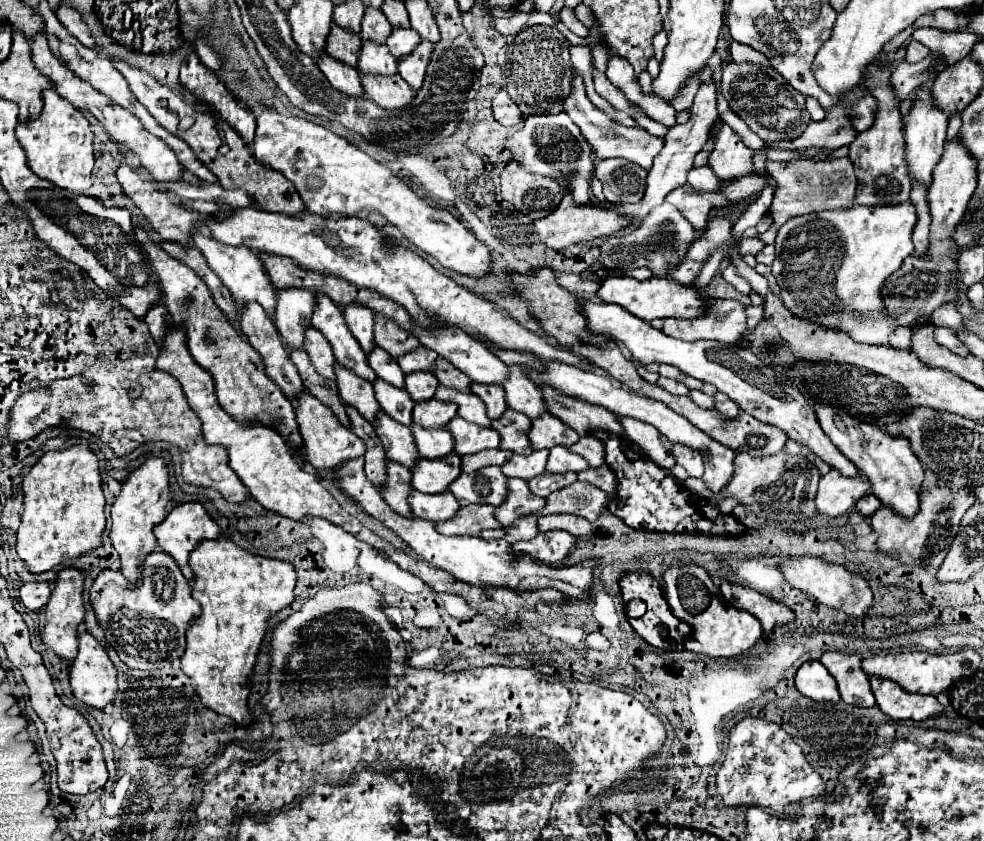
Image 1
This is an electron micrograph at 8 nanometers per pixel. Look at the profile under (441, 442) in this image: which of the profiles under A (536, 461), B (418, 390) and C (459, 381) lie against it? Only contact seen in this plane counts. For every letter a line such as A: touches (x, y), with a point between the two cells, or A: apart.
A: apart
B: apart
C: apart

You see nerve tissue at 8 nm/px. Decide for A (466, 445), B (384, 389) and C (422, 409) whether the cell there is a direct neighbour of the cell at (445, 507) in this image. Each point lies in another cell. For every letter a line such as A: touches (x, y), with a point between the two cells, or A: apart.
A: apart
B: apart
C: apart

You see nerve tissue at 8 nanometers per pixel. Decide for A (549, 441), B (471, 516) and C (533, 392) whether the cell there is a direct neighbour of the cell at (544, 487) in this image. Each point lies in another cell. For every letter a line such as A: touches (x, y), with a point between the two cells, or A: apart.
A: apart
B: apart
C: apart

